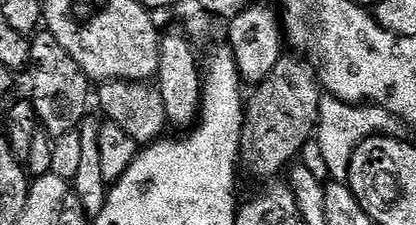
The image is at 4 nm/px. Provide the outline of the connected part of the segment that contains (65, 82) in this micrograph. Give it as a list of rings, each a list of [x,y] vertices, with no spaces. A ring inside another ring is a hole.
[[[37,32],[30,42],[30,72],[32,71],[30,100],[43,132],[52,139],[77,132],[90,113],[88,109],[89,77],[84,74],[82,67],[78,67],[78,63],[74,63],[74,59],[70,59],[70,51],[66,51],[66,47],[62,47],[62,43],[58,43],[58,39],[54,39],[52,33]]]

